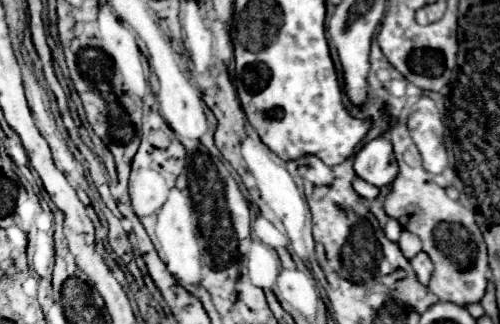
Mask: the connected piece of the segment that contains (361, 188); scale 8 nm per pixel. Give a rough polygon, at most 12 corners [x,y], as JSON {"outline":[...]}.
{"outline":[[353,178],[353,190],[359,196],[373,200],[379,188]]}

